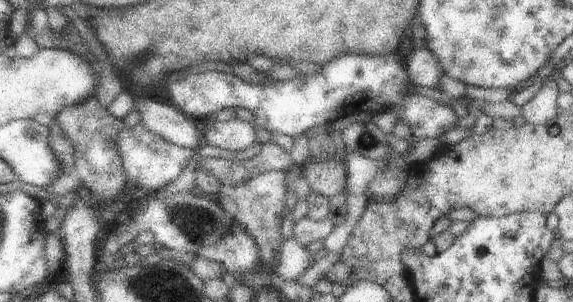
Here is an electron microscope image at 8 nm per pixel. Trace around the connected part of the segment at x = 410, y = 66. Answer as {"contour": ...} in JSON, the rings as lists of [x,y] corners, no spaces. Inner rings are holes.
{"contour":[[[428,47],[414,50],[414,54],[404,63],[404,68],[410,76],[410,82],[418,87],[436,88],[440,84],[440,78],[446,75]]]}

